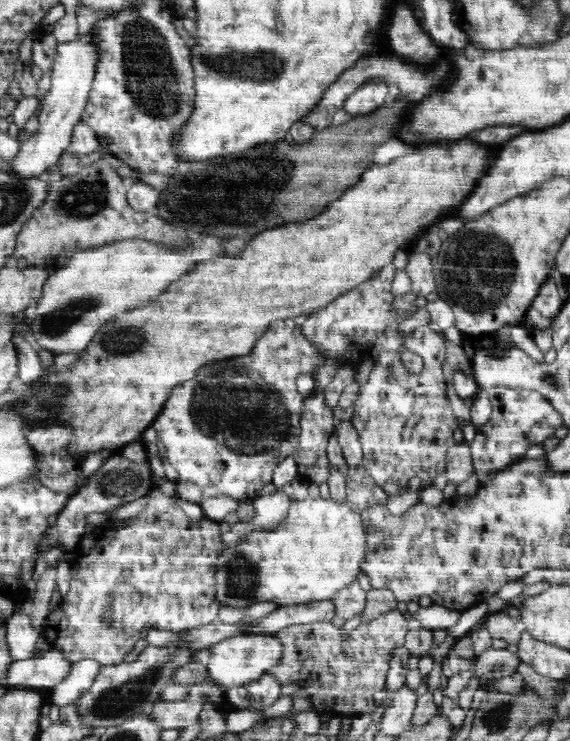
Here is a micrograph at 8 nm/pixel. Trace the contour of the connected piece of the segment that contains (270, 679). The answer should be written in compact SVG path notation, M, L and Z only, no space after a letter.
M267 673L258 680L228 688L226 695L234 709L260 709L278 702L284 690L282 686L276 675Z

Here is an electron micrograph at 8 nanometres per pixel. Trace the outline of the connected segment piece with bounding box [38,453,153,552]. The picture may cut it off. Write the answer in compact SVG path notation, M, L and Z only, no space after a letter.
M113 453L103 462L102 466L98 470L86 479L81 488L78 489L78 492L70 496L67 503L64 505L64 508L58 514L57 525L55 527L49 527L48 532L44 534L44 540L42 540L42 544L38 547L38 551L40 552L40 548L44 548L50 540L62 540L65 543L67 552L70 551L74 546L76 546L76 544L78 544L82 534L85 533L85 519L88 514L107 513L107 511L114 510L114 508L118 508L119 506L122 506L122 504L124 505L128 504L128 502L134 502L134 500L138 500L138 498L146 496L152 486L152 466L150 466L150 462L147 458L134 460L132 457Z

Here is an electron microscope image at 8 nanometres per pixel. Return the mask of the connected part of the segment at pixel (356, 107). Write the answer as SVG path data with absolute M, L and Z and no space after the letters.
M368 82L349 94L342 109L350 116L370 115L384 104L392 92L392 89L382 82Z

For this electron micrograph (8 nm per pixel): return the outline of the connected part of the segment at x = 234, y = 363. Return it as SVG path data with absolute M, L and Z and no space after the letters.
M280 321L273 323L272 326L259 338L252 347L252 350L245 355L236 356L236 358L226 358L226 360L218 360L218 362L210 362L210 364L204 364L196 370L196 374L182 382L180 386L172 389L170 396L164 402L164 406L152 419L151 426L156 429L156 436L158 436L158 442L164 446L164 452L166 452L166 458L168 462L173 466L174 470L179 473L179 481L192 482L201 493L202 498L214 498L216 496L223 496L224 498L231 498L238 503L244 502L244 504L252 504L256 501L262 490L266 486L274 483L274 472L276 466L281 459L287 456L291 456L296 452L299 436L301 432L301 416L303 396L296 389L295 380L298 374L306 372L311 374L311 370L319 363L319 356L315 354L315 350L309 346L309 342L305 342L301 338L299 326L294 321Z

